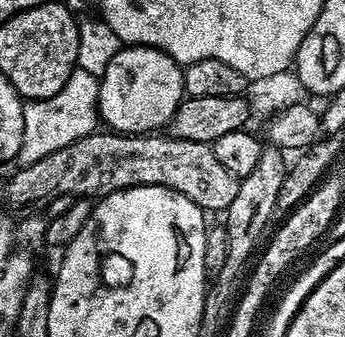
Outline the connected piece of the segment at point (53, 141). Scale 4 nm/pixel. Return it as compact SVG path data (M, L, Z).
M76 67L66 79L66 85L52 98L24 101L22 118L25 121L25 130L22 132L21 150L16 156L21 166L40 161L53 154L53 151L64 149L98 129L99 81L97 76Z

